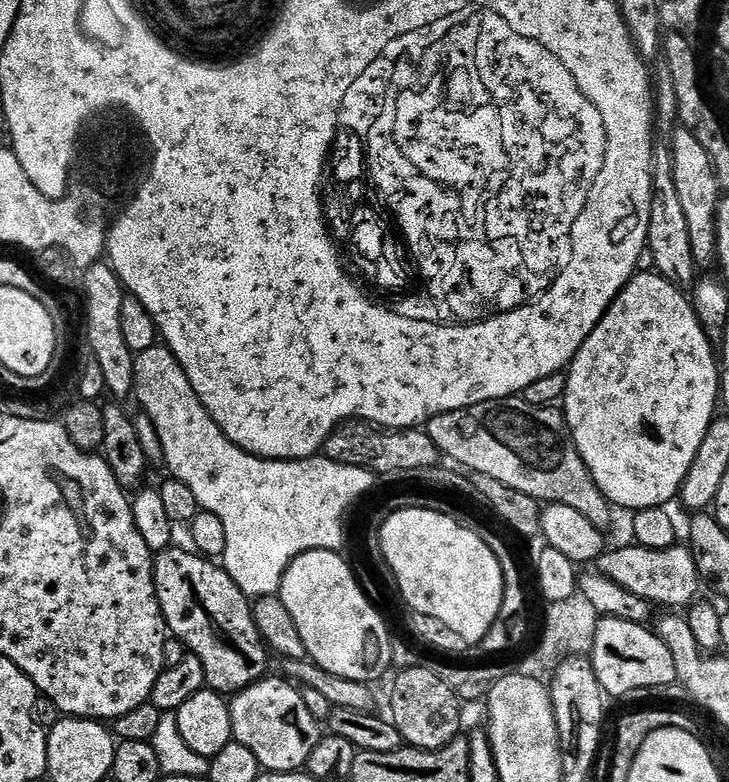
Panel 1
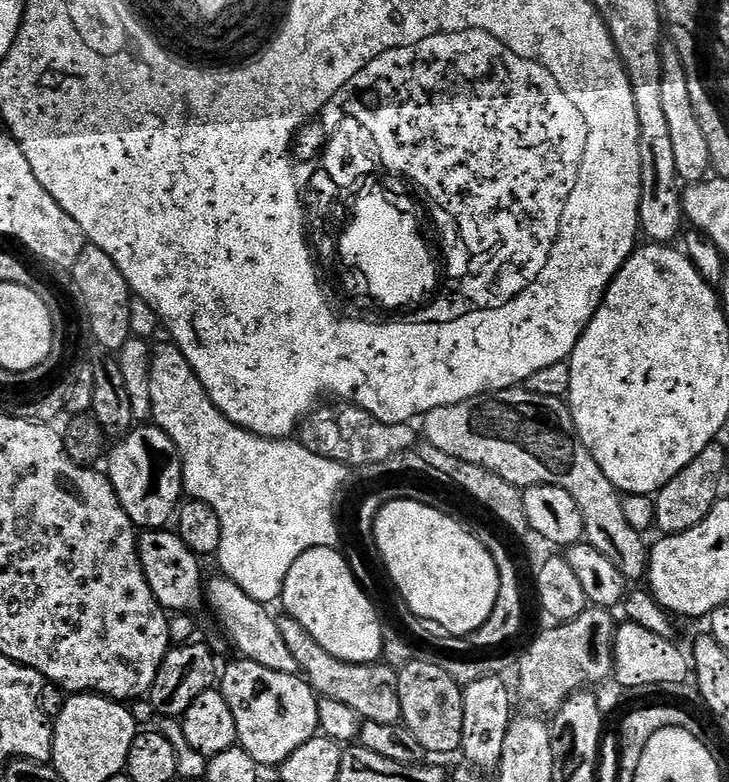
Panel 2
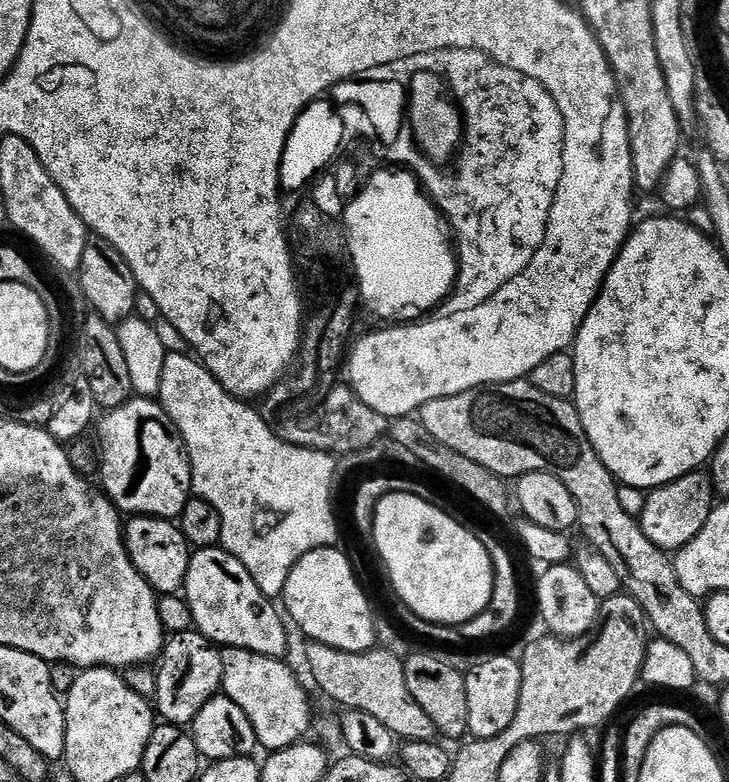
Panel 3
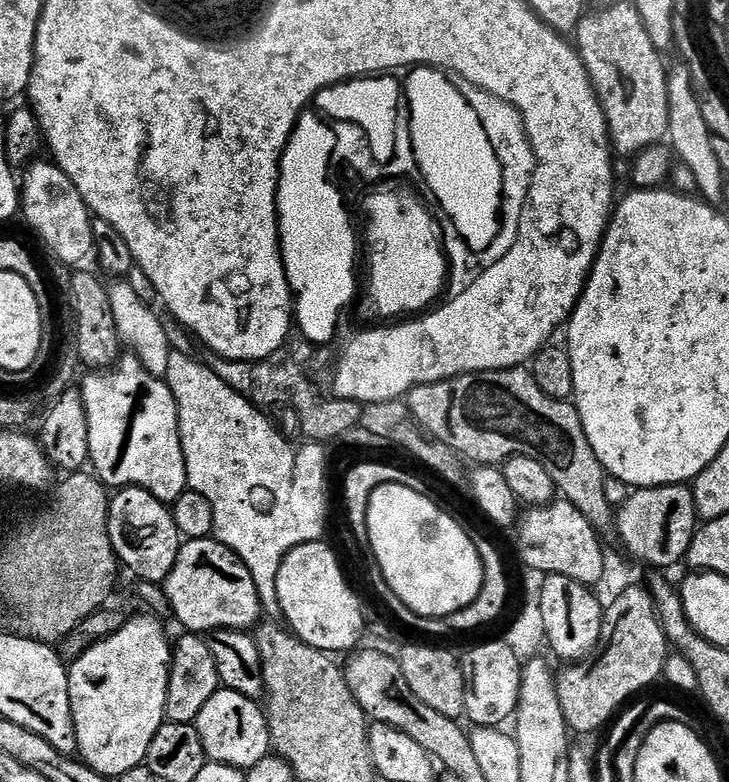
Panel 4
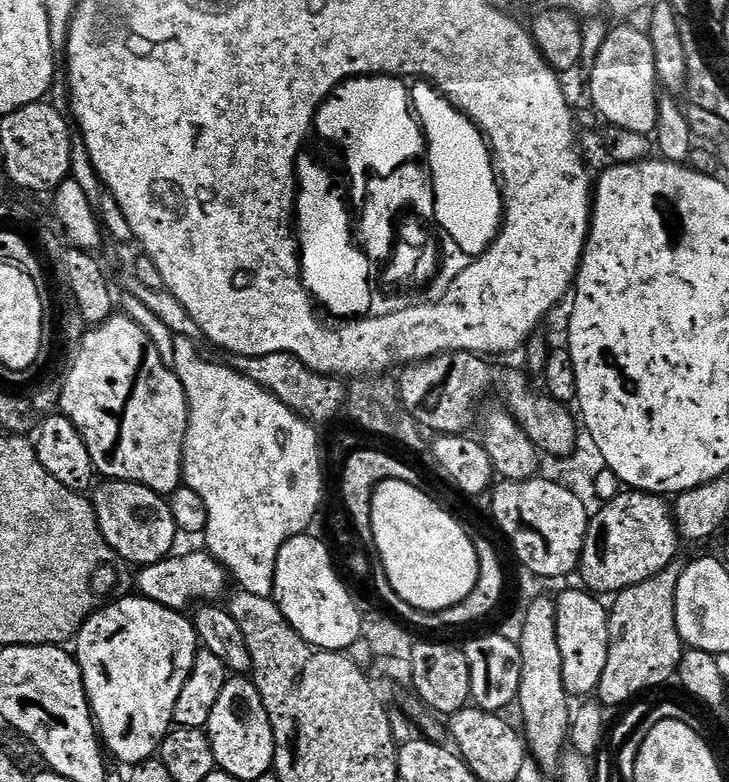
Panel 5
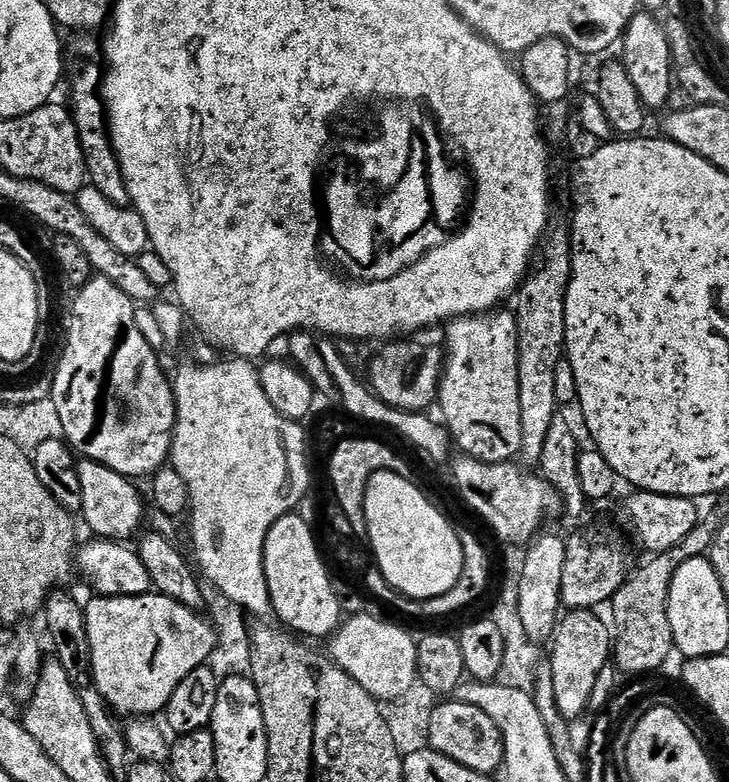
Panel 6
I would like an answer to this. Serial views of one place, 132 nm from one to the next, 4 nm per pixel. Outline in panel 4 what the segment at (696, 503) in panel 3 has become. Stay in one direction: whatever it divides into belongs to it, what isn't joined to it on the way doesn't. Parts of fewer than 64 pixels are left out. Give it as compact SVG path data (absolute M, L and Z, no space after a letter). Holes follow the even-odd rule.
M663 484L660 488L641 488L618 508L614 528L620 531L623 551L641 565L653 564L663 570L681 563L696 537L698 517L694 494L688 484ZM641 560L641 561L640 561ZM644 563L644 564L643 564Z

